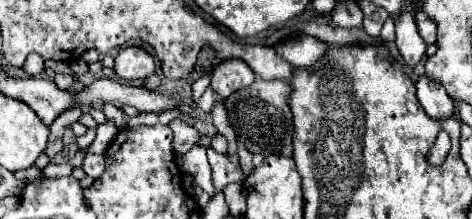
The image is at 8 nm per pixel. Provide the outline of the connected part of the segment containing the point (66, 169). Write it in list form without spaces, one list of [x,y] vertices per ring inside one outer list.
[[[80,152],[80,154],[76,154],[74,158],[70,158],[68,162],[64,162],[64,164],[48,164],[44,170],[42,170],[42,174],[46,176],[46,178],[58,178],[58,176],[68,176],[70,172],[72,172],[72,168],[74,166],[80,166],[82,164],[82,158],[84,158],[84,154]]]

